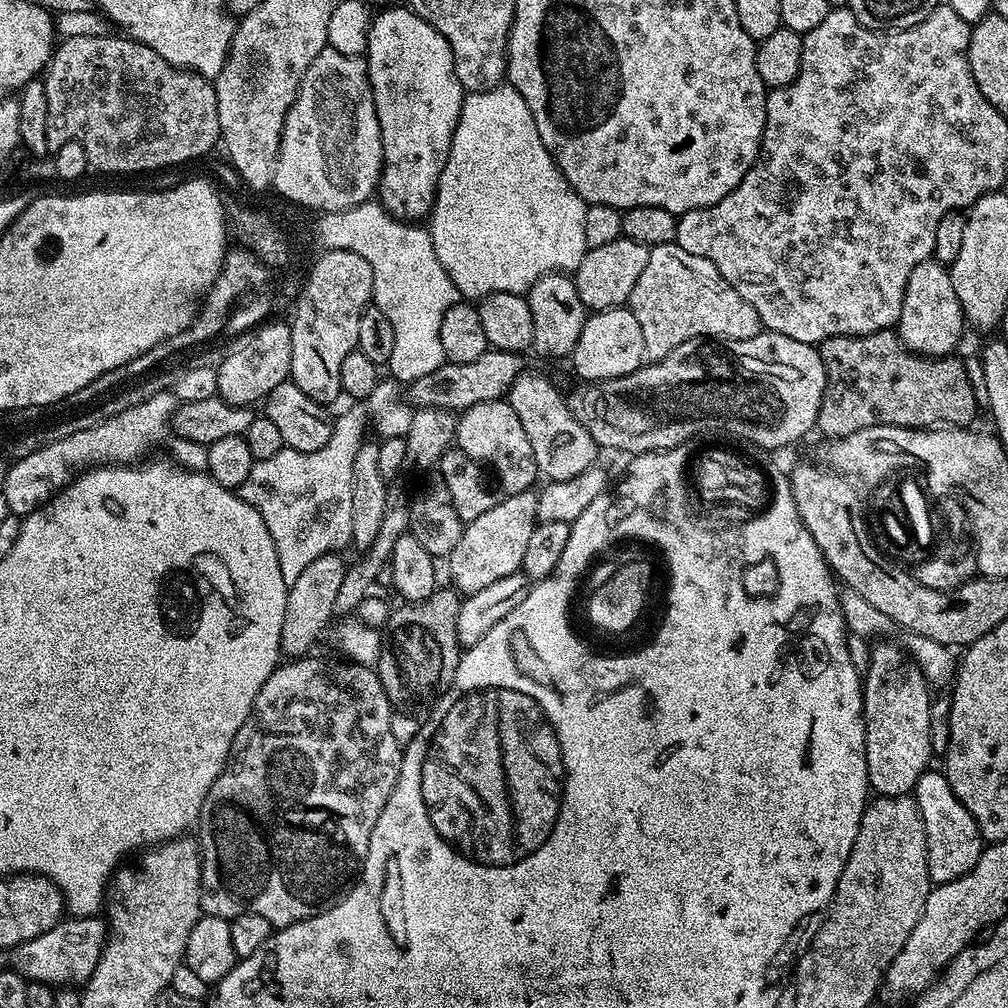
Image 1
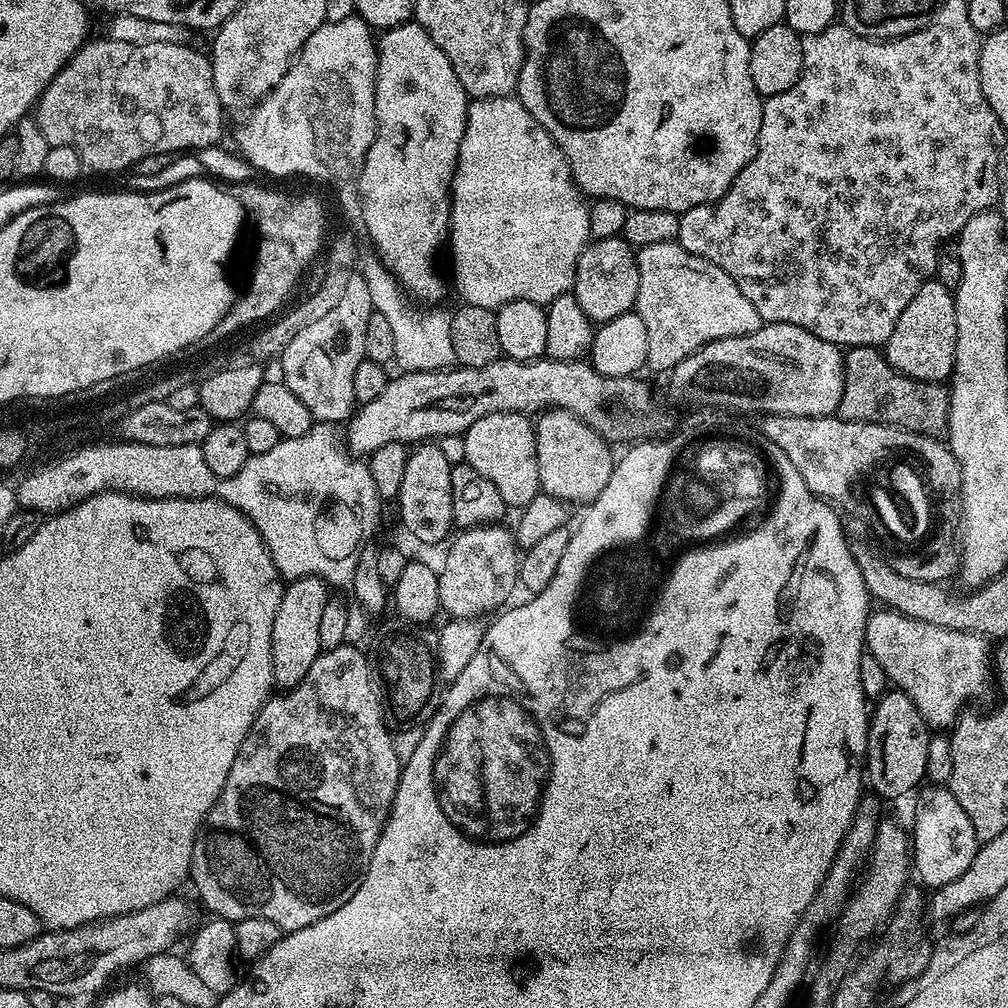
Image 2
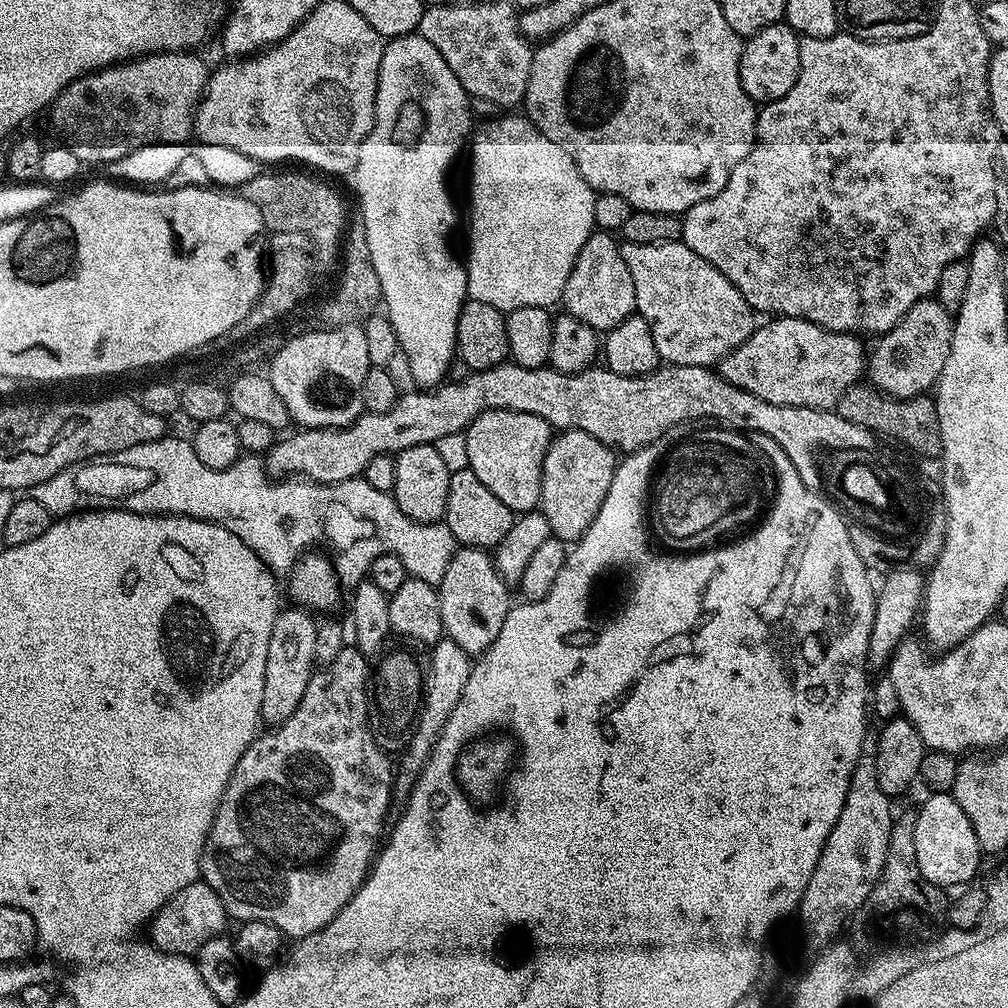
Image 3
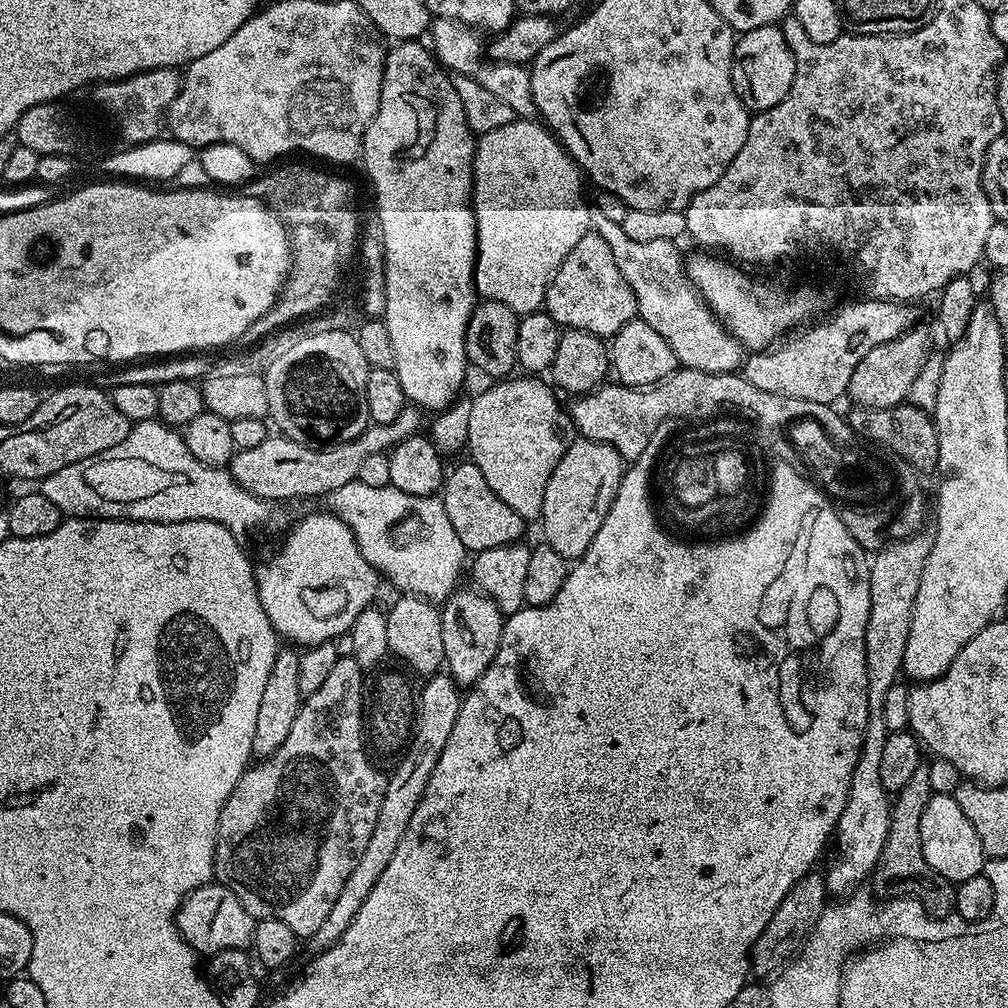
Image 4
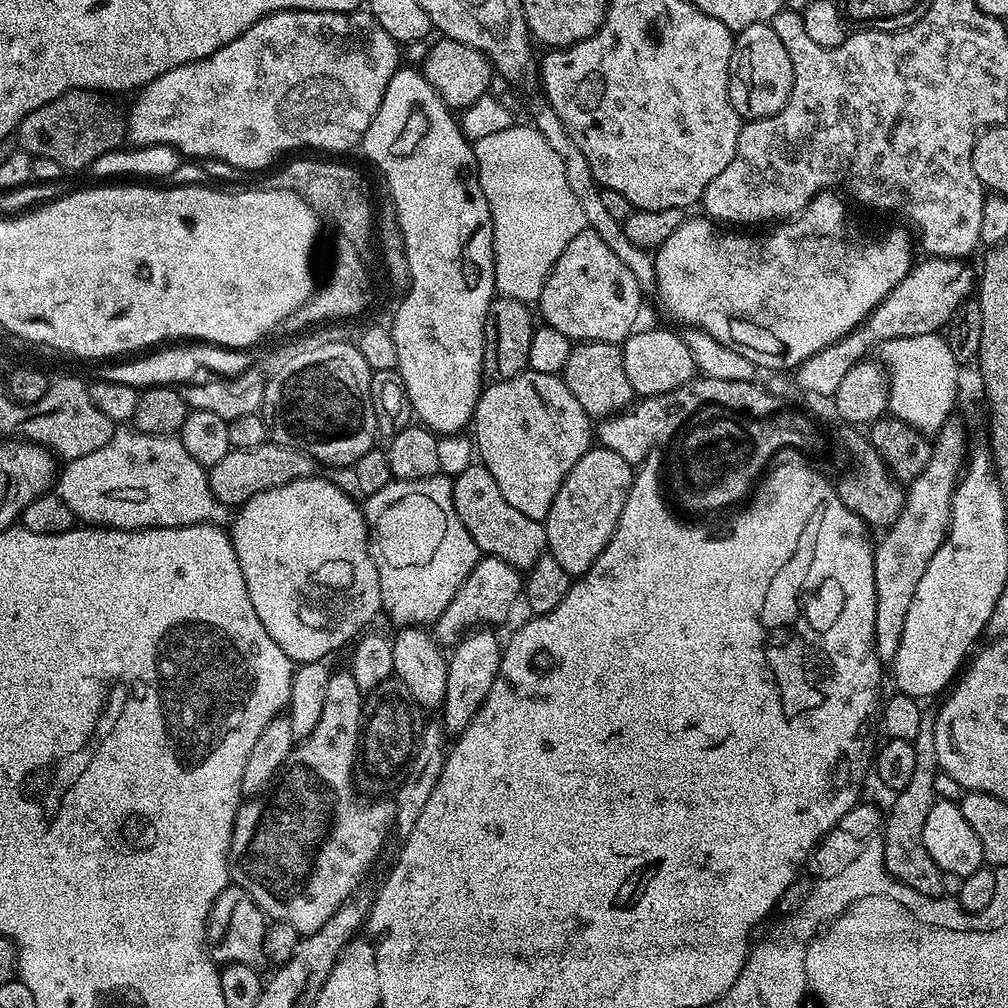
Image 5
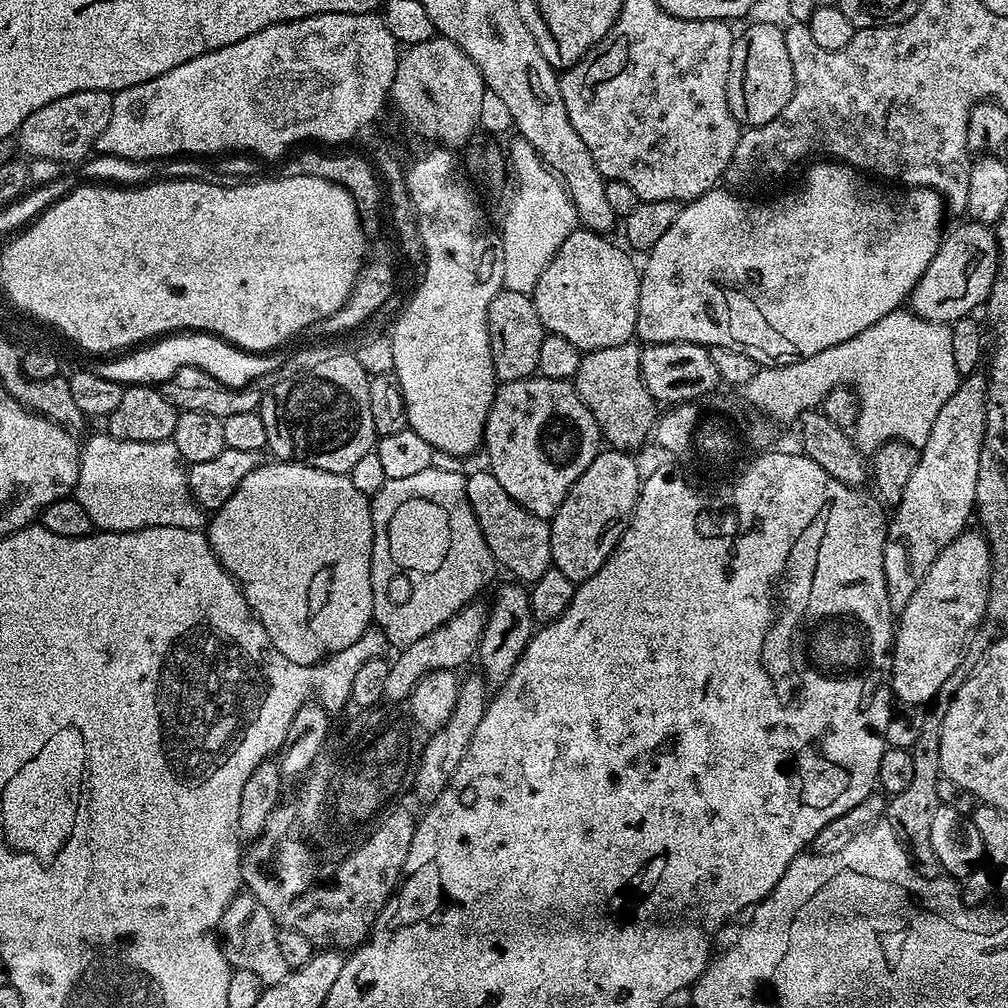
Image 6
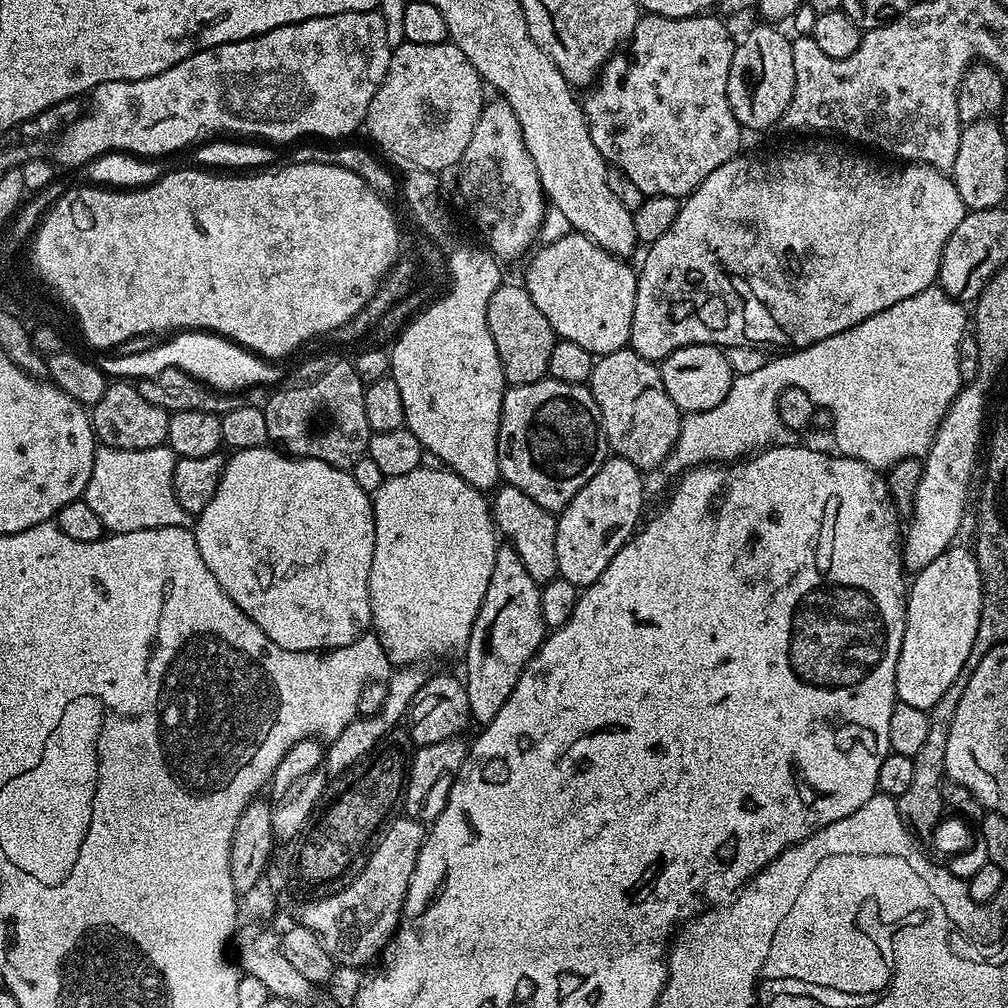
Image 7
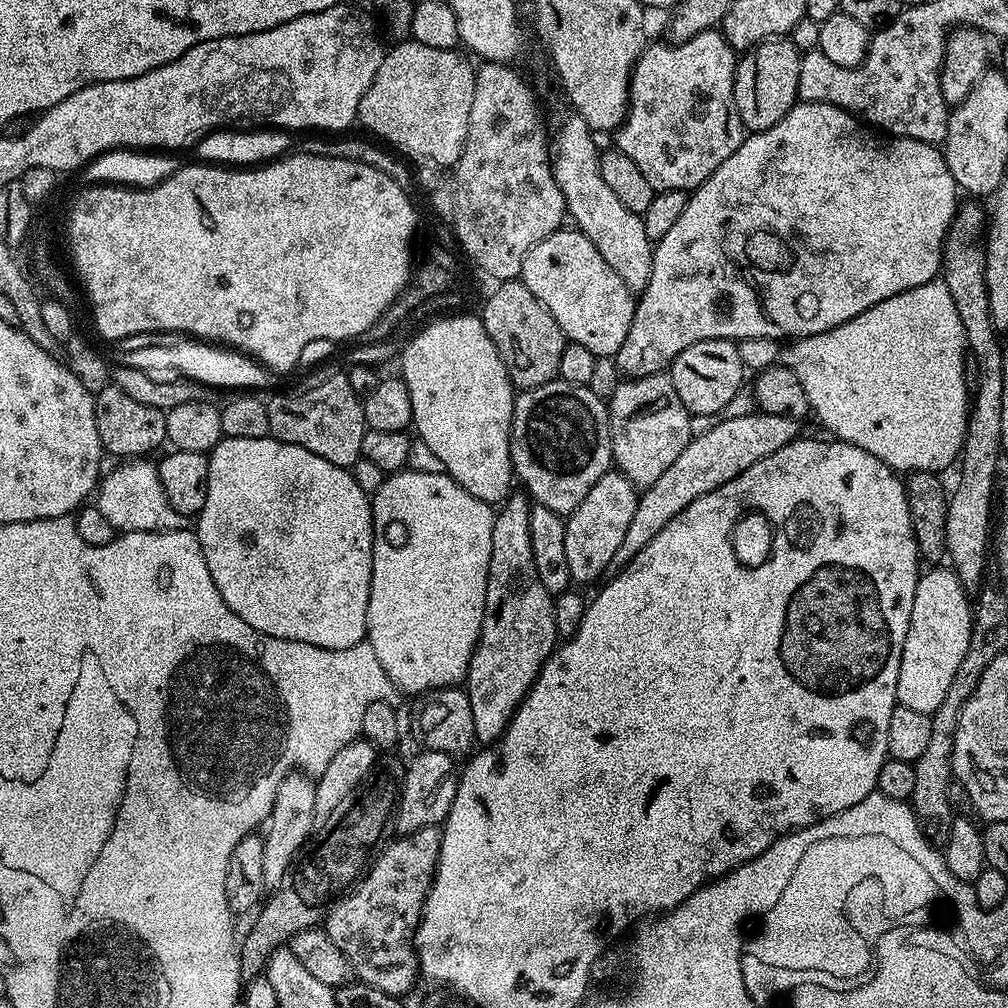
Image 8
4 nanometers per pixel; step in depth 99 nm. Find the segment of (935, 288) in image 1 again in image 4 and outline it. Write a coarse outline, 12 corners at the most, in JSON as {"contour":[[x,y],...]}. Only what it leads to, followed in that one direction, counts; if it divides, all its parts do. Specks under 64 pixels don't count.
{"contour":[[923,326],[874,346],[847,399],[893,408],[912,395],[932,336]]}

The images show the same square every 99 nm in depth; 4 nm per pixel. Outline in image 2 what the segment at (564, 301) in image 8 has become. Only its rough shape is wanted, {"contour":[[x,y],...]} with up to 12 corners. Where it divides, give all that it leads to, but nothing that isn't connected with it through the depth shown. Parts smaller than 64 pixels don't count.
{"contour":[[592,240],[571,295],[593,322],[635,309],[637,249]]}

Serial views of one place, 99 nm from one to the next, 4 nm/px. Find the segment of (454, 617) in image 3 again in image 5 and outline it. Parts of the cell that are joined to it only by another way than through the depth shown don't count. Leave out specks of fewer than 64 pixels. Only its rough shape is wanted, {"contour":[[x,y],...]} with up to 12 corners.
{"contour":[[466,632],[451,649],[442,727],[470,726],[500,674],[502,640]]}

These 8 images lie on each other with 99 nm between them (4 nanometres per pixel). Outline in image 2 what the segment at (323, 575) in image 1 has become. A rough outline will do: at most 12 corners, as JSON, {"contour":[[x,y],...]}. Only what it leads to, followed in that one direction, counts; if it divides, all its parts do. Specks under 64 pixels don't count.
{"contour":[[329,585],[285,587],[272,631],[272,683],[298,686],[320,656]]}

